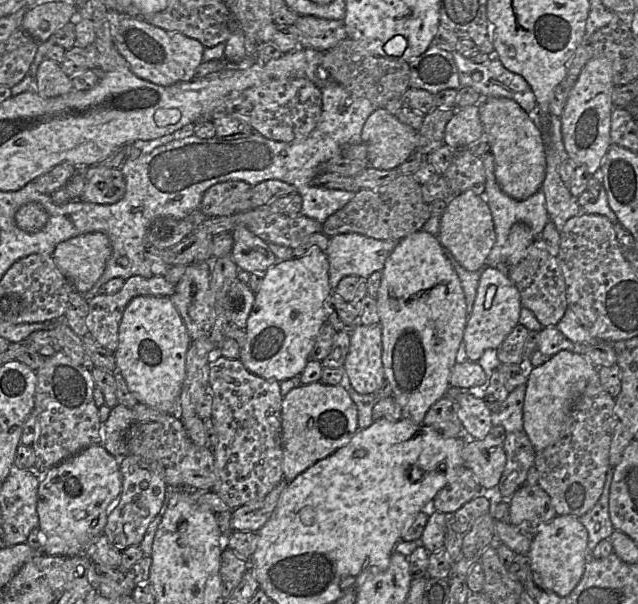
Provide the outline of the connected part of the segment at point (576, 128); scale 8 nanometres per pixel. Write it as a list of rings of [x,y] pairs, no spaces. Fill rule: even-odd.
[[[605,57],[590,59],[572,87],[561,115],[562,138],[569,159],[575,165],[586,165],[591,174],[601,167],[611,146],[610,128],[614,108],[612,102],[614,87],[610,60]]]

